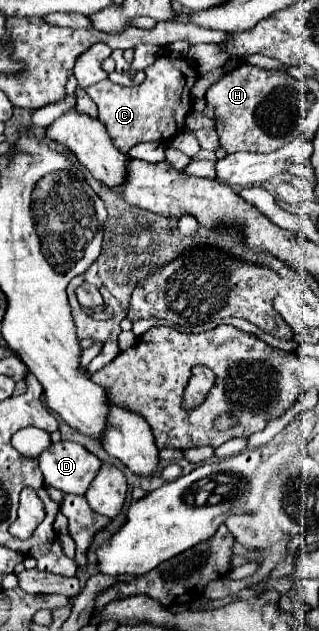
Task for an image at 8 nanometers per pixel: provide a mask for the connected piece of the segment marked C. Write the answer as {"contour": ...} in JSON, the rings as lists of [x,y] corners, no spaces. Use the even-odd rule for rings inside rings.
{"contour":[[[167,54],[159,56],[151,66],[145,68],[145,82],[139,86],[121,86],[113,84],[109,78],[101,80],[87,88],[87,94],[99,108],[97,120],[107,128],[111,142],[119,152],[127,154],[135,144],[141,142],[165,142],[177,134],[189,132],[193,134],[201,148],[215,150],[217,148],[217,132],[215,128],[187,130],[185,116],[189,114],[193,100],[191,88],[197,80],[195,68],[189,64],[187,58],[171,58]]]}

